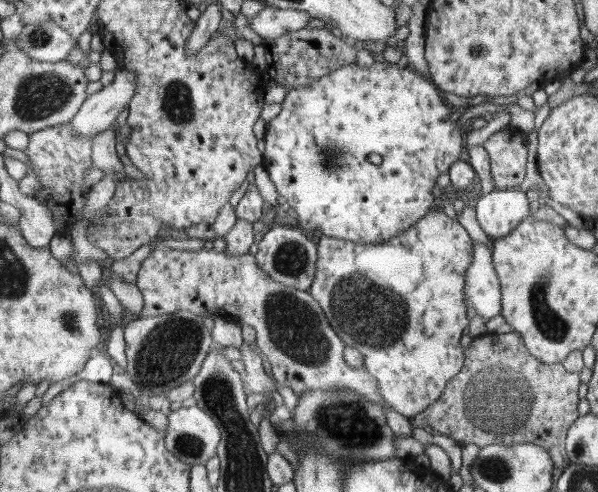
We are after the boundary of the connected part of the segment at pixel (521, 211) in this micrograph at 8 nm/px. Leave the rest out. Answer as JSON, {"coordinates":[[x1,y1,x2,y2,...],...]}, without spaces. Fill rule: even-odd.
{"coordinates":[[518,186,480,194,474,204,478,222,493,242,511,234,531,216,529,198]]}

